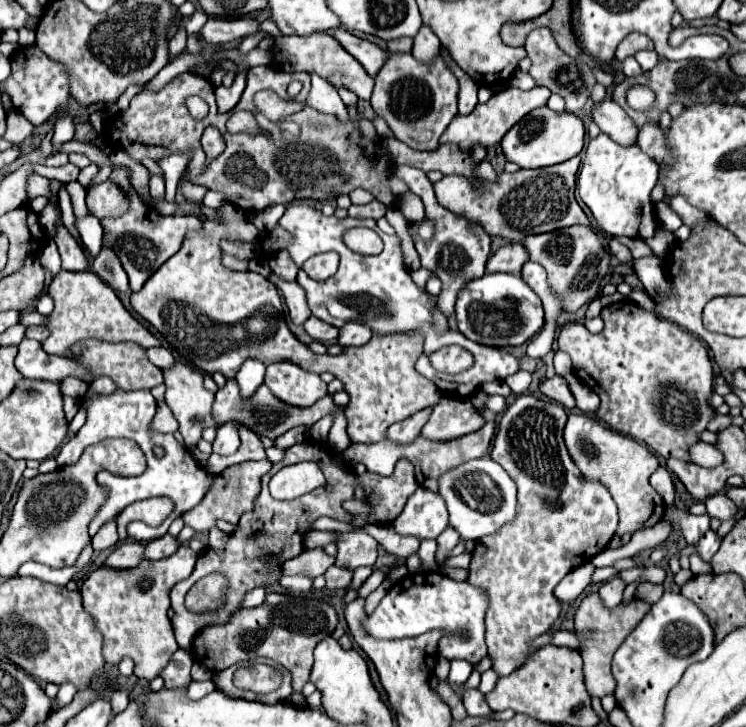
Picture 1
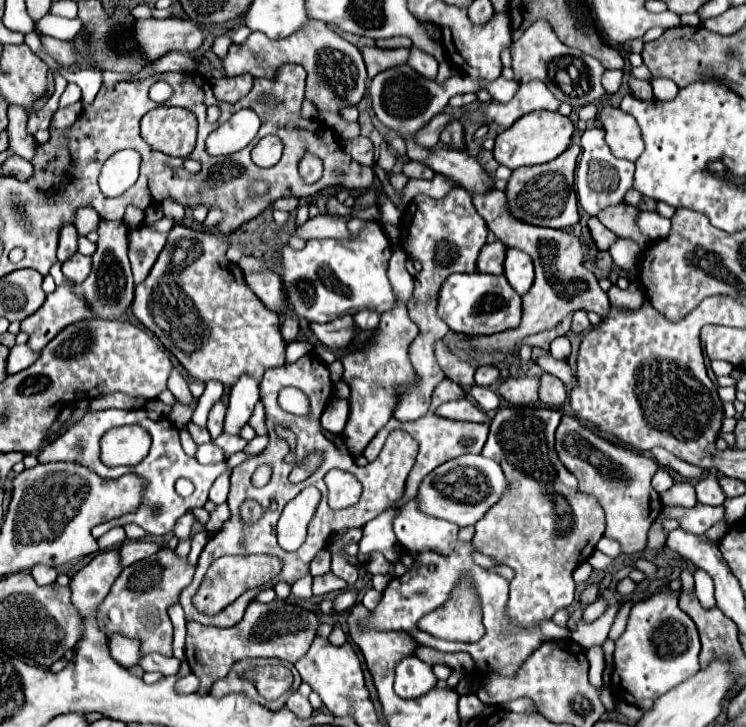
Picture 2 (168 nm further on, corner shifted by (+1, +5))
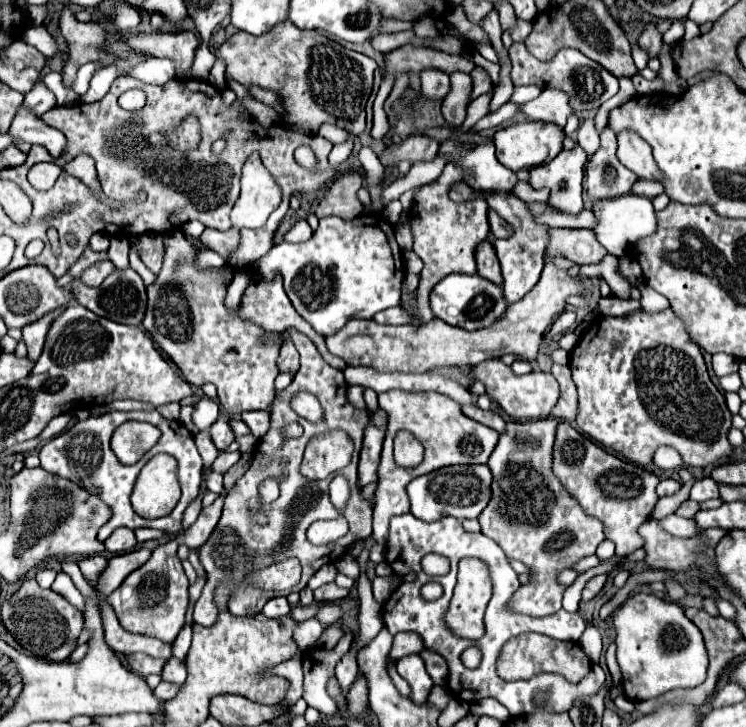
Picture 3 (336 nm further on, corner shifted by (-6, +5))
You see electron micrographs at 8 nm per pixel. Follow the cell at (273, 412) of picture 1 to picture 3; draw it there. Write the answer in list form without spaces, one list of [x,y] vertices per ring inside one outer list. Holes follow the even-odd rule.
[[[220,414],[218,420],[210,426],[210,434],[212,434],[212,438],[214,438],[216,448],[218,448],[218,450],[224,450],[224,448],[234,440],[234,432],[232,432],[232,428],[230,428],[228,416]]]

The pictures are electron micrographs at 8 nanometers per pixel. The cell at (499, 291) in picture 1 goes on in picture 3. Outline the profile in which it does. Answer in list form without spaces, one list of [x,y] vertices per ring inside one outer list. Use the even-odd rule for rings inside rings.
[[[450,274],[446,276],[442,282],[438,282],[438,286],[434,286],[432,294],[430,294],[430,306],[434,310],[434,314],[448,322],[450,326],[458,326],[462,330],[480,330],[480,328],[488,328],[494,322],[498,322],[506,308],[508,302],[502,294],[502,288],[482,276],[468,276],[468,274]]]

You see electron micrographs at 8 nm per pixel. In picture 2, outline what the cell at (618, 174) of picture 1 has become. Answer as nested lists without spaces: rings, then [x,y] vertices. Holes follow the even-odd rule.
[[[591,126],[589,130],[583,132],[581,156],[579,156],[579,164],[575,170],[575,194],[585,212],[589,212],[591,216],[597,216],[597,212],[603,210],[605,206],[623,202],[625,192],[633,186],[633,172],[635,172],[635,164],[627,160],[619,160],[611,154],[605,142],[603,128]]]

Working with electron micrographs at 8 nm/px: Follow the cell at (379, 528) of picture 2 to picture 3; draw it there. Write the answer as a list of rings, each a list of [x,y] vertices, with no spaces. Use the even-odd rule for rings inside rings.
[[[486,464],[446,466],[420,478],[414,478],[408,484],[406,490],[410,496],[410,512],[424,522],[434,522],[444,516],[454,516],[458,520],[478,518],[492,498],[490,486],[492,486],[492,472]]]

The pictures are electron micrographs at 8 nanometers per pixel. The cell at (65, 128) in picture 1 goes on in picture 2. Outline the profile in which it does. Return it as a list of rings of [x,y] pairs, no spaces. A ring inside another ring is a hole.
[[[67,84],[65,92],[61,94],[61,100],[59,100],[59,106],[69,106],[73,102],[79,102],[81,100],[81,88],[77,84]]]

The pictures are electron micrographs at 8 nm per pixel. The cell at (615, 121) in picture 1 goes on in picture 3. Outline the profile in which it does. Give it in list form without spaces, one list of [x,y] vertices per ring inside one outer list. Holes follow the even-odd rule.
[[[622,130],[618,134],[618,160],[630,168],[638,178],[644,180],[658,180],[658,166],[652,158],[652,148],[650,144],[640,138],[634,130]]]

